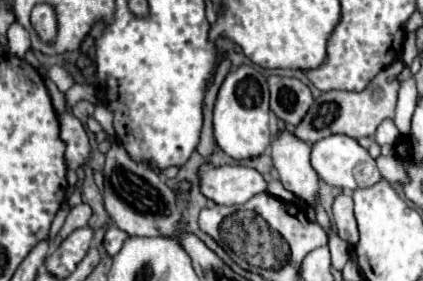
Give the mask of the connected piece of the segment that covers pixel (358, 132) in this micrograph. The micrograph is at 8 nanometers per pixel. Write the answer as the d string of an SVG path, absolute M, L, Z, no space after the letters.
M394 61L392 65L388 65L386 69L382 69L364 91L352 93L352 91L326 91L322 93L312 107L308 109L308 113L304 115L304 119L292 129L292 133L306 141L306 143L316 143L328 135L334 133L344 133L348 137L360 139L360 137L374 137L378 125L386 119L386 117L394 117L394 109L396 109L396 99L398 99L398 89L400 83L396 81L396 75L402 71L402 63Z

